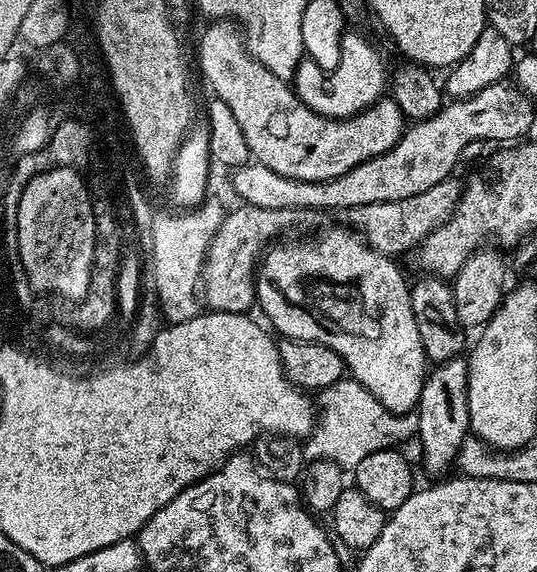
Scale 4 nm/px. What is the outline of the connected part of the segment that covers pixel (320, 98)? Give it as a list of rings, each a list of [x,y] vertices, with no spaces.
[[[353,32],[341,39],[341,59],[332,67],[333,75],[328,78],[321,70],[324,69],[318,63],[302,60],[291,85],[307,108],[328,118],[353,118],[380,102],[387,90],[387,70],[385,74],[380,52]]]

